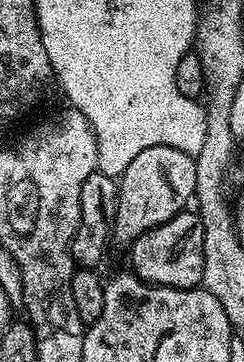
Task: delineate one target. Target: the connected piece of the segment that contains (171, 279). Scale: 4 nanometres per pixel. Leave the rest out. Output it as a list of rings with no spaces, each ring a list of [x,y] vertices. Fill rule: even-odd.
[[[184,211],[173,215],[161,227],[145,231],[129,246],[135,276],[149,285],[164,285],[174,289],[194,289],[203,284],[203,220],[198,212]]]

